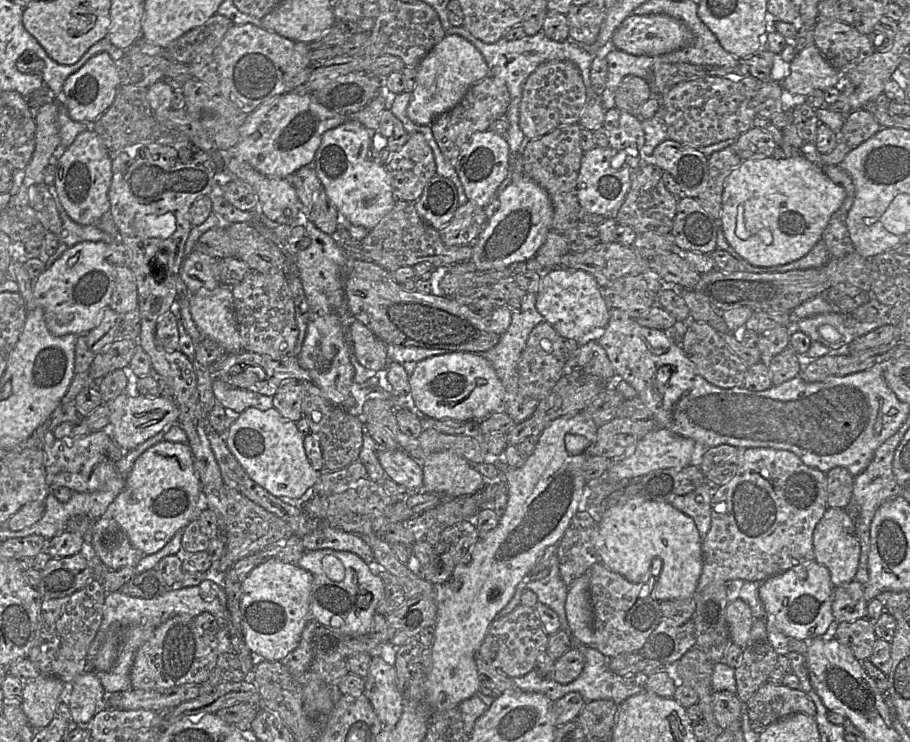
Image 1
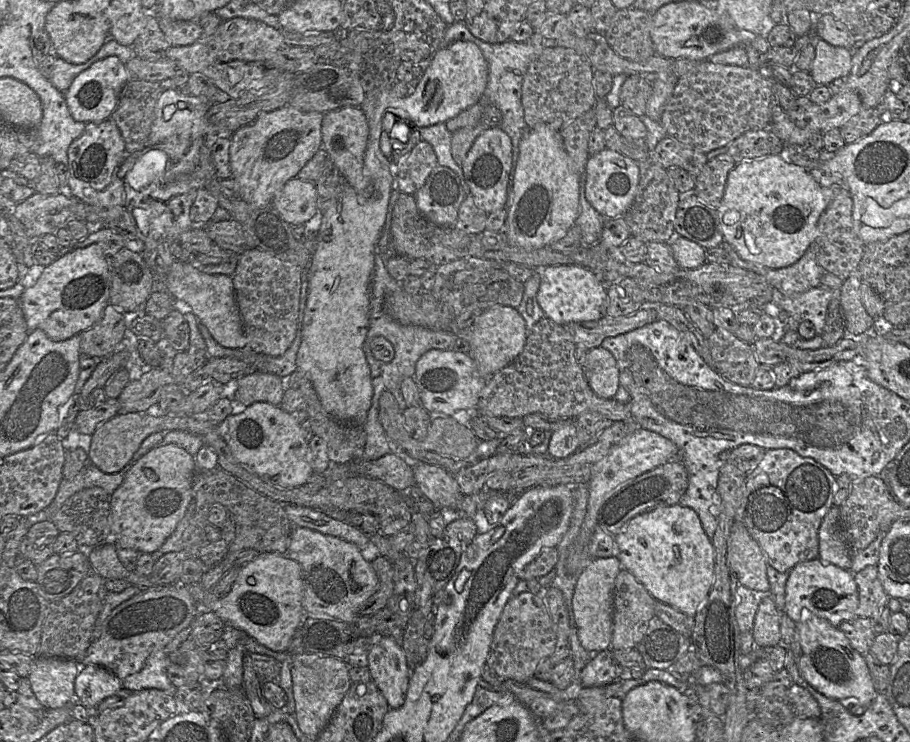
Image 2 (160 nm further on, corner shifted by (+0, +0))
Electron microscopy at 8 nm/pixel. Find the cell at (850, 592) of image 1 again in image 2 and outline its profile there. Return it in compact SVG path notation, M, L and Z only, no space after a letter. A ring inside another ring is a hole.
M869 565L854 574L858 587L859 605L857 616L873 618L887 607L890 596L885 592L880 581L877 565Z

